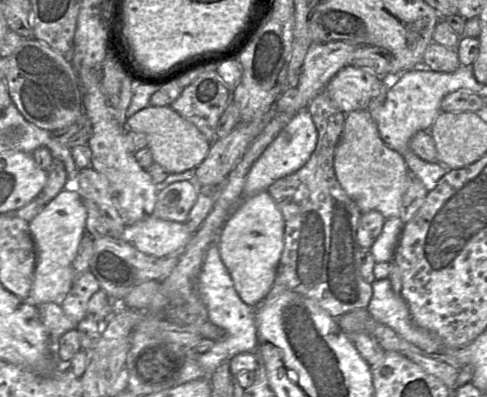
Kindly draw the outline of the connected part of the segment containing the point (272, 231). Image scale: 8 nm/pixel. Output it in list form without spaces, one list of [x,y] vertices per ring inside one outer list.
[[[266,191],[242,200],[222,227],[217,246],[234,288],[248,306],[255,308],[273,286],[284,247],[284,219]]]

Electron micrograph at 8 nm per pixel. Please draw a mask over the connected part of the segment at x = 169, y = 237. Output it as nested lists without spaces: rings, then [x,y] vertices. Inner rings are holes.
[[[150,215],[125,226],[124,240],[140,252],[165,257],[183,251],[192,237],[184,223],[163,220]]]

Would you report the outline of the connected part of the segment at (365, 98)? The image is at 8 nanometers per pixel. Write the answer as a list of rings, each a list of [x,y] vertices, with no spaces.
[[[354,66],[342,68],[325,86],[324,91],[345,115],[367,109],[371,100],[387,87],[383,79]]]

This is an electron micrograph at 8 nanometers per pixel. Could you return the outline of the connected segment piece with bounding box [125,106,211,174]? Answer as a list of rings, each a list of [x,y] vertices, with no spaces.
[[[148,106],[127,118],[126,128],[147,136],[153,161],[169,174],[195,170],[206,158],[210,144],[199,129],[175,112],[170,106]]]

